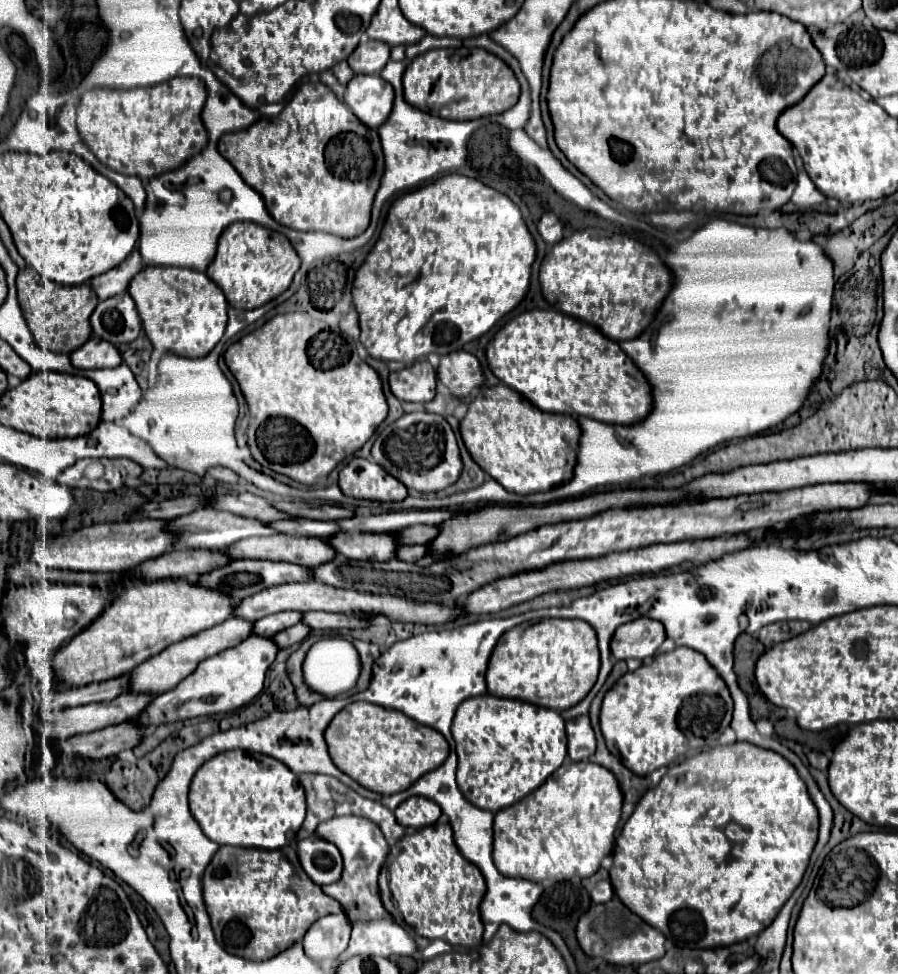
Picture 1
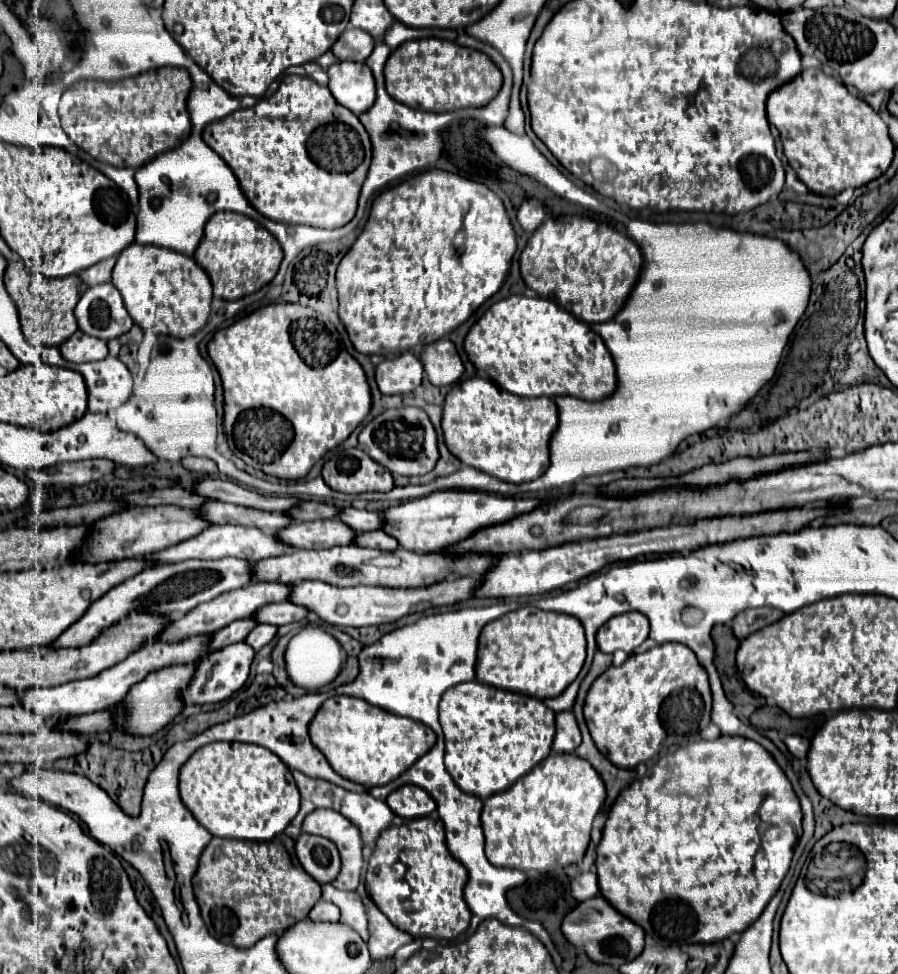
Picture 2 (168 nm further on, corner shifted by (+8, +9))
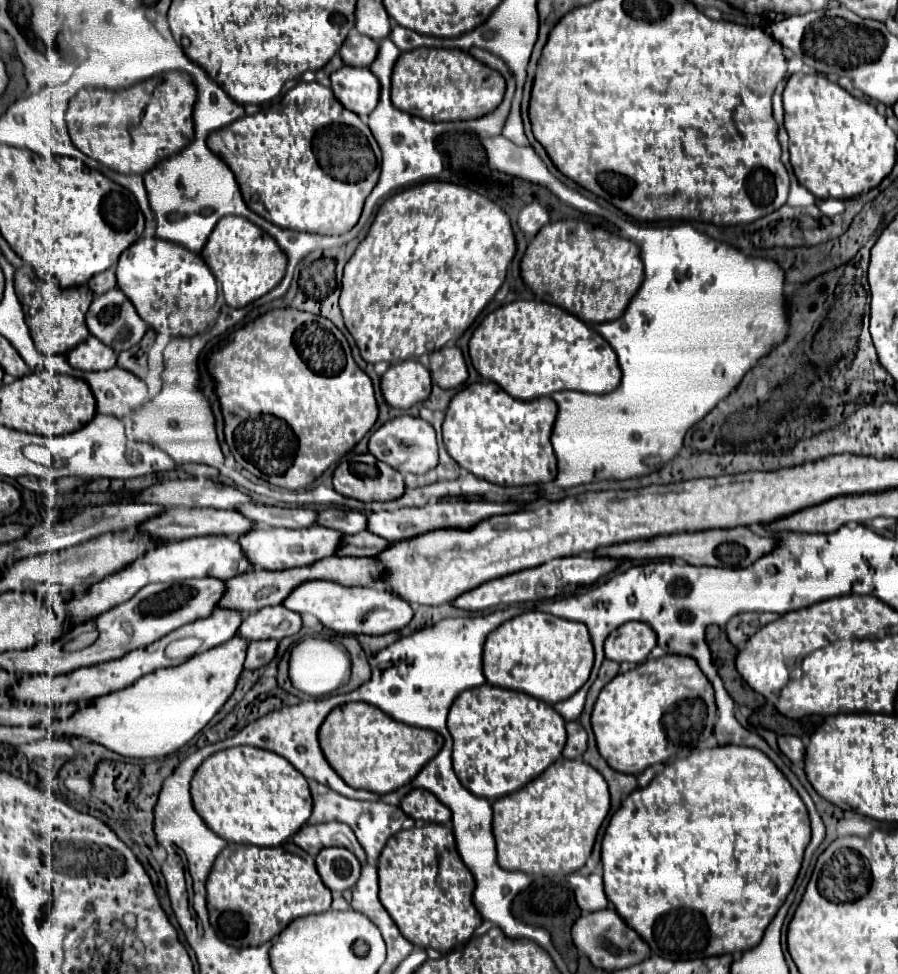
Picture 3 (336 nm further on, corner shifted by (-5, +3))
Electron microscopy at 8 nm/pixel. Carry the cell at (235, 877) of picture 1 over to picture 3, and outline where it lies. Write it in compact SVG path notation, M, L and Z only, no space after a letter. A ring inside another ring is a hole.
M292 842L276 848L228 844L212 866L206 890L210 924L222 942L238 948L270 942L294 918L326 912L332 904L332 892L322 884L314 858Z

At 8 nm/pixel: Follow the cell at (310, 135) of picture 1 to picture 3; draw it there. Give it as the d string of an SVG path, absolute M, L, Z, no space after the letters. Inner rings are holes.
M296 82L282 98L262 106L256 114L252 116L244 116L244 118L238 118L236 122L212 132L208 136L208 148L228 164L228 168L234 172L236 176L236 182L240 186L240 192L242 192L242 198L246 202L246 206L256 212L258 216L262 216L264 220L272 222L272 224L278 224L280 228L294 228L294 230L300 230L300 232L314 232L314 234L344 234L348 232L360 218L360 212L362 212L362 206L364 206L364 200L366 196L372 192L372 188L376 186L378 182L378 176L380 176L380 164L382 164L382 154L380 154L380 148L378 148L378 142L374 140L370 128L350 110L342 108L342 104L334 98L332 90L330 88L324 88L322 84L318 82Z

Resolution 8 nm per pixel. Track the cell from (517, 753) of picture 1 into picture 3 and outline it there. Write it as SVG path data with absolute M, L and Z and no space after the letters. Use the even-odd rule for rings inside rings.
M492 684L470 688L454 700L448 714L448 730L454 738L454 772L466 790L488 800L496 800L500 796L516 792L518 788L534 780L538 774L542 774L548 768L548 764L560 758L566 742L564 726L564 718L550 704L536 700L534 696L508 688L498 688Z

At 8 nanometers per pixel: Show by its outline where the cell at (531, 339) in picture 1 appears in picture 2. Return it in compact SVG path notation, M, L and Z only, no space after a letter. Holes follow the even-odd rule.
M509 296L493 304L469 330L465 338L465 352L477 370L483 370L489 378L499 382L499 386L517 396L575 396L587 402L599 402L617 390L615 362L601 336L551 300Z

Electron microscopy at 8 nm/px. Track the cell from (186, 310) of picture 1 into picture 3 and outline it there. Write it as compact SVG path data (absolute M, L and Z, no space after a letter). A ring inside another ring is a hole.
M142 236L122 252L116 280L118 288L130 298L142 320L146 320L156 334L170 332L172 338L194 336L204 330L208 324L204 314L216 304L216 278L202 256L156 236Z

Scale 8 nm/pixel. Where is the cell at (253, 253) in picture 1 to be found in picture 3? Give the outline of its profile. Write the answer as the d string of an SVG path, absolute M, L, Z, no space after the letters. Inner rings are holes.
M226 216L214 226L214 232L202 248L202 258L222 286L226 304L232 308L242 308L252 300L264 296L280 284L286 272L286 256L278 244L274 244L266 232L242 216Z

